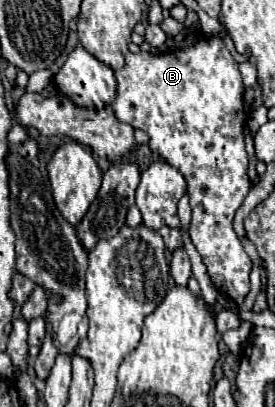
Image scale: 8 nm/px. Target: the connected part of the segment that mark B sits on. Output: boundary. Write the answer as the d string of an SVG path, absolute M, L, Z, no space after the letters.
M198 37L194 45L178 49L174 53L128 53L126 65L116 71L116 81L118 93L116 101L112 103L116 119L132 125L134 129L146 131L150 137L152 153L164 157L186 177L192 205L192 221L188 227L188 235L196 251L202 255L202 261L208 267L208 275L214 287L222 295L230 297L234 303L242 305L246 295L250 293L252 261L232 229L232 219L236 209L248 195L252 183L248 179L248 157L242 133L248 109L242 99L244 85L242 75L238 71L238 63L234 63L230 51L224 47L220 37Z

